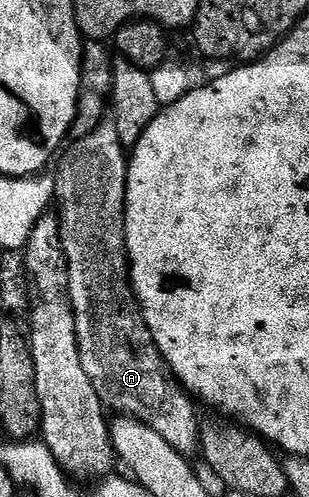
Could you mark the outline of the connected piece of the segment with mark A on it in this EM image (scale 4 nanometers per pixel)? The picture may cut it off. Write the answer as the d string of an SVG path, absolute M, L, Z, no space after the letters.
M112 121L101 122L94 131L87 133L87 137L70 142L60 159L53 180L53 197L67 261L69 303L75 317L79 361L83 361L83 369L91 385L95 385L95 393L99 393L105 408L110 412L117 411L113 413L118 416L138 419L147 425L147 429L159 433L159 437L163 437L171 449L180 455L192 456L192 451L194 454L201 442L201 427L197 423L197 411L193 408L194 400L178 383L165 358L159 353L145 318L141 316L141 306L133 296L133 285L129 282L129 254L125 248L125 190L129 164L126 150L119 141L117 127Z

